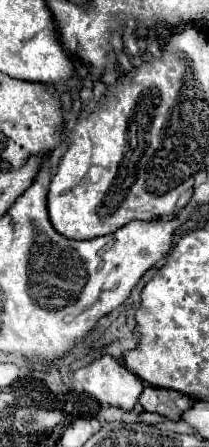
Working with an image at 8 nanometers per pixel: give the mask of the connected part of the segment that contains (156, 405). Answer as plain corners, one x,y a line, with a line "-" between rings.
147,386
139,398
145,412
157,412
171,420
179,418
181,412
189,410
193,406
193,398
175,392
175,390
163,390
163,388
151,388

